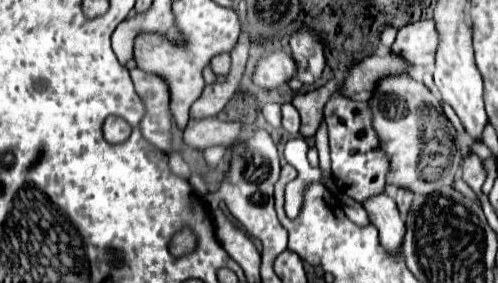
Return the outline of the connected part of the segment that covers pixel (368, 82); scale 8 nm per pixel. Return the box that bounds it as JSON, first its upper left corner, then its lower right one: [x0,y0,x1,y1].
[342,53,410,101]

